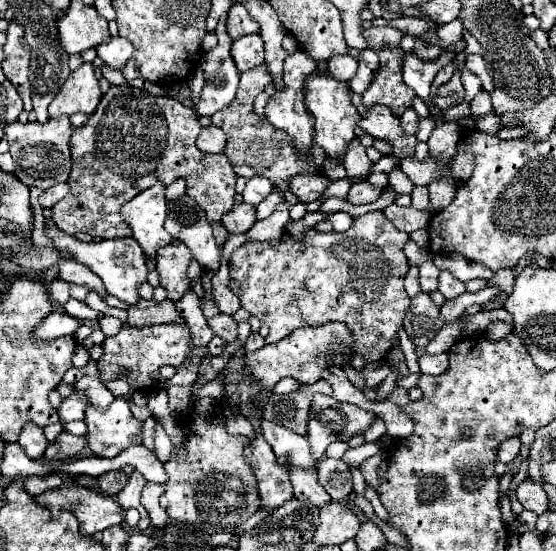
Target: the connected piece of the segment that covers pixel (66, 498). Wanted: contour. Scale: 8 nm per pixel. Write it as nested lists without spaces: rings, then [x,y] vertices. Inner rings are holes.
[[[67,481],[61,489],[51,489],[35,499],[45,503],[53,517],[61,513],[61,509],[69,509],[81,523],[81,535],[95,535],[123,523],[123,509],[113,497],[97,495],[75,481]]]

